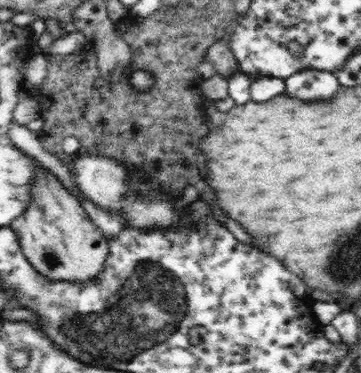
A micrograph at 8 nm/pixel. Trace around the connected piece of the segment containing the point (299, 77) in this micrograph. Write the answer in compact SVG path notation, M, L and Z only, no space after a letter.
M312 68L296 72L283 81L284 92L300 96L300 100L324 100L324 96L332 96L332 92L338 88L338 78L332 72Z

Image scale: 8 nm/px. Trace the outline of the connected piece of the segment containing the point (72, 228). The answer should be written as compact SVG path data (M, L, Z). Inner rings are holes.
M48 174L42 182L35 183L34 199L31 200L24 215L11 223L9 228L16 231L24 257L31 262L32 267L53 281L86 283L87 280L99 276L107 263L108 239L100 233L99 228L92 220L88 220L88 214L84 212L80 202L70 192L65 192L64 188L61 188L60 180L51 174Z

